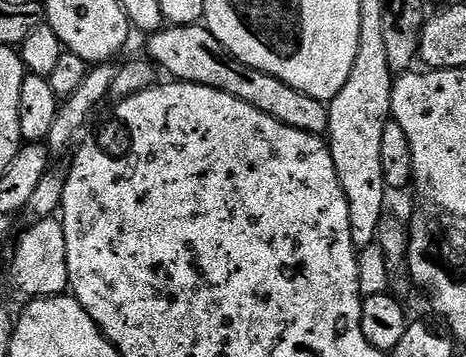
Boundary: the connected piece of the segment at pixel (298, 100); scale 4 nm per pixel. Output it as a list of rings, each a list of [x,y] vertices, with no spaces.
[[[201,23],[164,26],[147,40],[150,41],[146,44],[145,55],[155,69],[162,71],[163,68],[170,75],[167,77],[184,84],[199,84],[232,94],[232,98],[240,98],[240,102],[256,106],[256,110],[276,118],[276,122],[284,122],[284,126],[304,130],[313,136],[322,136],[326,132],[330,110],[323,101],[300,90],[292,90],[292,86],[280,82],[264,70],[244,66],[244,62],[236,59]]]

